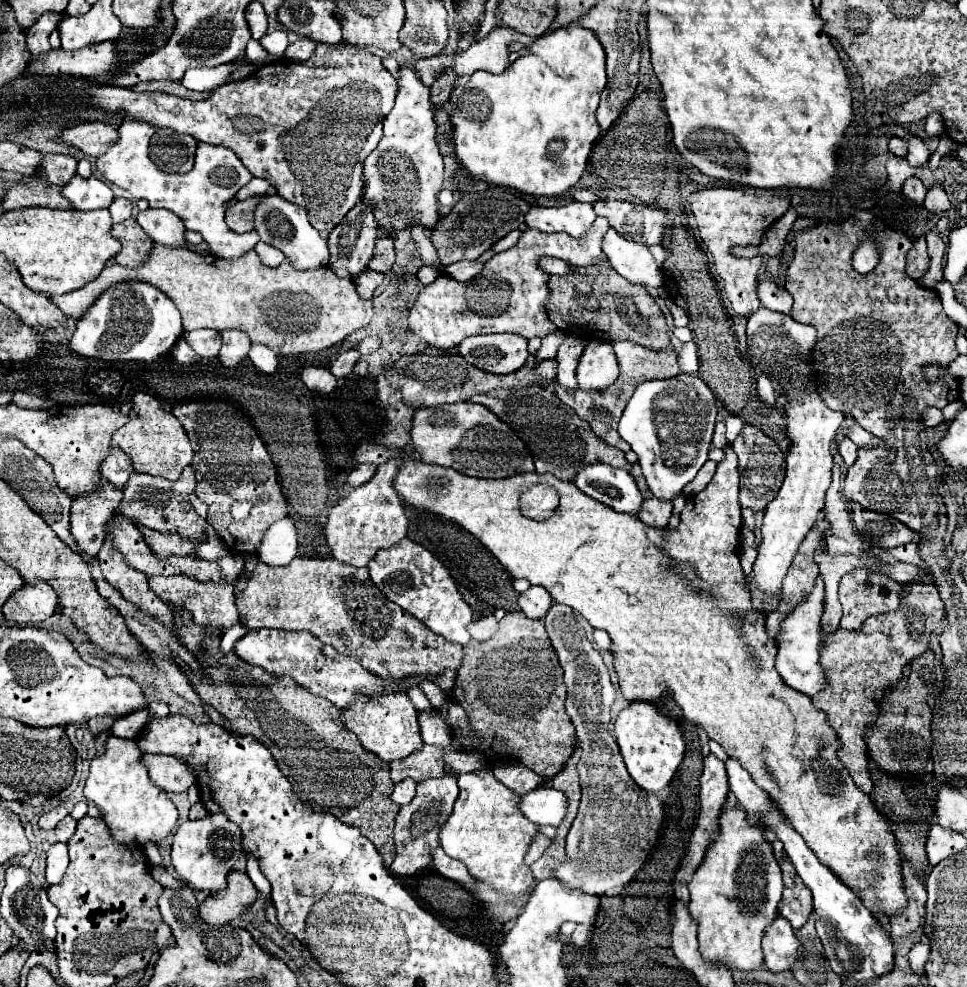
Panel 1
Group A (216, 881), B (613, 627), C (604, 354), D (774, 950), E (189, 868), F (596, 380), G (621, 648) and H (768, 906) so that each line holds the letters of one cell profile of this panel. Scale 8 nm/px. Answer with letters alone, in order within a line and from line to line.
A E
B G
C F
D
H

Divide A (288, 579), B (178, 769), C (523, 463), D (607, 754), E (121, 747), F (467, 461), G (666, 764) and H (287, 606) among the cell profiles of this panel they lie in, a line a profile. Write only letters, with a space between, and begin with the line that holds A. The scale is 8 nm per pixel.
A H
B
C F
D
E
G

